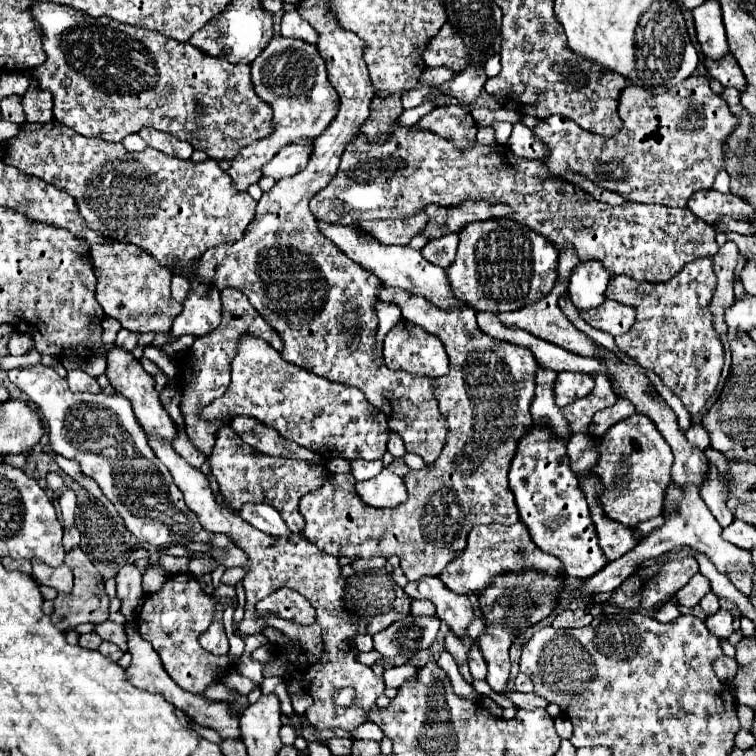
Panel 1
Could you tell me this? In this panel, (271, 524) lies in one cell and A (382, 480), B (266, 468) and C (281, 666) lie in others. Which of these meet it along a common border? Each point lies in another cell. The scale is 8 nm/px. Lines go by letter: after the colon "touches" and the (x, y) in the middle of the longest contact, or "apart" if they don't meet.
A: apart
B: touches (272, 507)
C: touches (260, 529)

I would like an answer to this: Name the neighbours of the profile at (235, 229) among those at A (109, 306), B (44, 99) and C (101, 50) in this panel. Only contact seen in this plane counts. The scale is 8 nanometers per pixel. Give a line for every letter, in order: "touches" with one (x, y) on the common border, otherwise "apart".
A: touches (144, 251)
B: touches (38, 122)
C: touches (84, 134)

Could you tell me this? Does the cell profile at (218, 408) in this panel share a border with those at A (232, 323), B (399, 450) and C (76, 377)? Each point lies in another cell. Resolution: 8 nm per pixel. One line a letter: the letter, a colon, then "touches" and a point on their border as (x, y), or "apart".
A: touches (231, 376)
B: touches (387, 440)
C: apart

